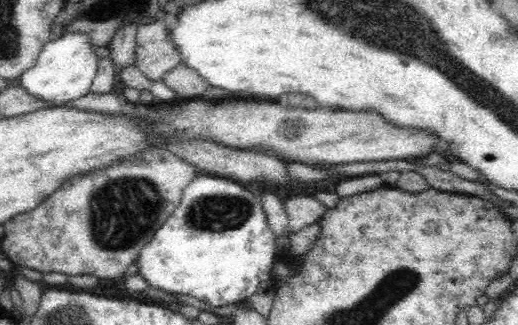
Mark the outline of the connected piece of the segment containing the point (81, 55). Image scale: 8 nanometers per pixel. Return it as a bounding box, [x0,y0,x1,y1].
[20,32,99,107]

